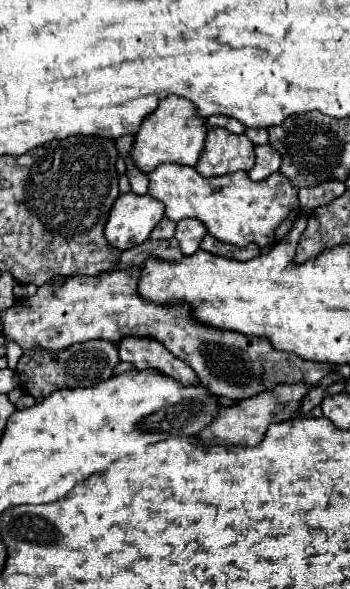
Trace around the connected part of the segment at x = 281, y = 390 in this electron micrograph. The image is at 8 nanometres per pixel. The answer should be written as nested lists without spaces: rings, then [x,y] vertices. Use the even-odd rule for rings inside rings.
[[[282,385],[282,387],[276,387],[272,391],[264,391],[264,393],[256,395],[256,397],[238,401],[238,403],[234,403],[230,407],[222,407],[218,411],[216,419],[212,419],[212,423],[208,427],[204,427],[204,431],[202,431],[202,443],[204,445],[212,445],[218,439],[218,443],[256,445],[264,437],[268,425],[282,423],[282,421],[292,419],[292,417],[298,415],[296,411],[298,411],[300,399],[304,397],[306,391],[308,391],[308,387],[304,387],[304,385]]]

